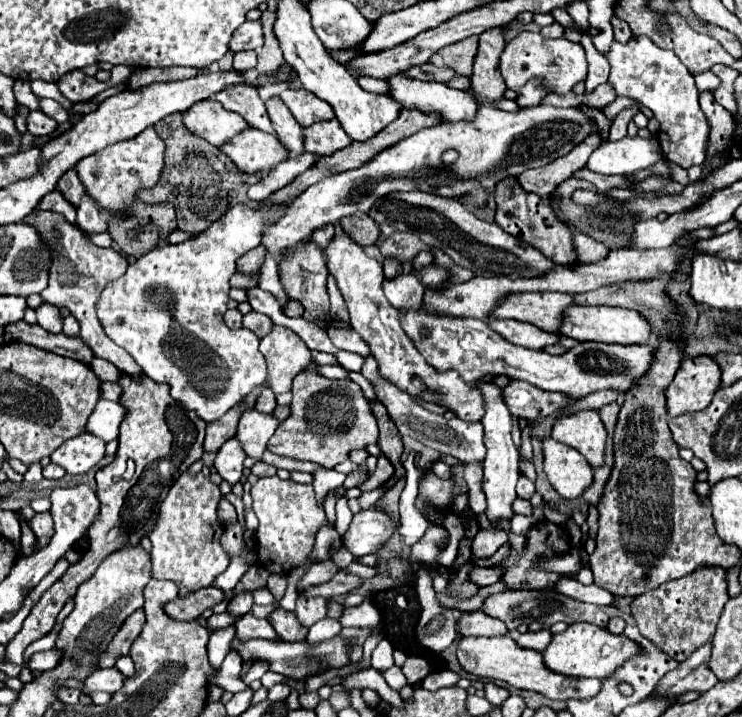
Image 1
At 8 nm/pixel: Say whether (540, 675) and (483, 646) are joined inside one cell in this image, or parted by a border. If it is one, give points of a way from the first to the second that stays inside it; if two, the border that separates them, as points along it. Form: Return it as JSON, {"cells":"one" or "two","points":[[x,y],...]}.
{"cells":"one","points":[[512,666]]}

